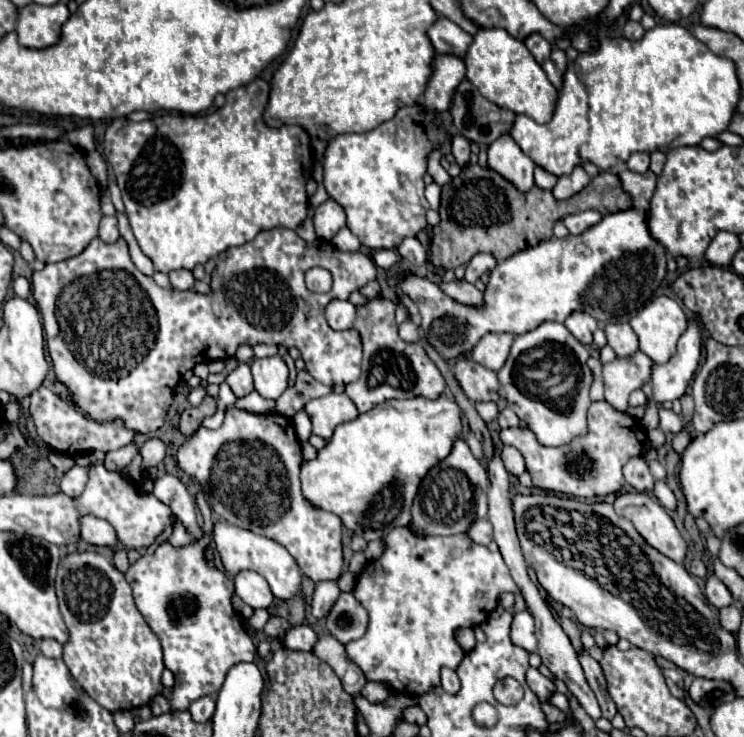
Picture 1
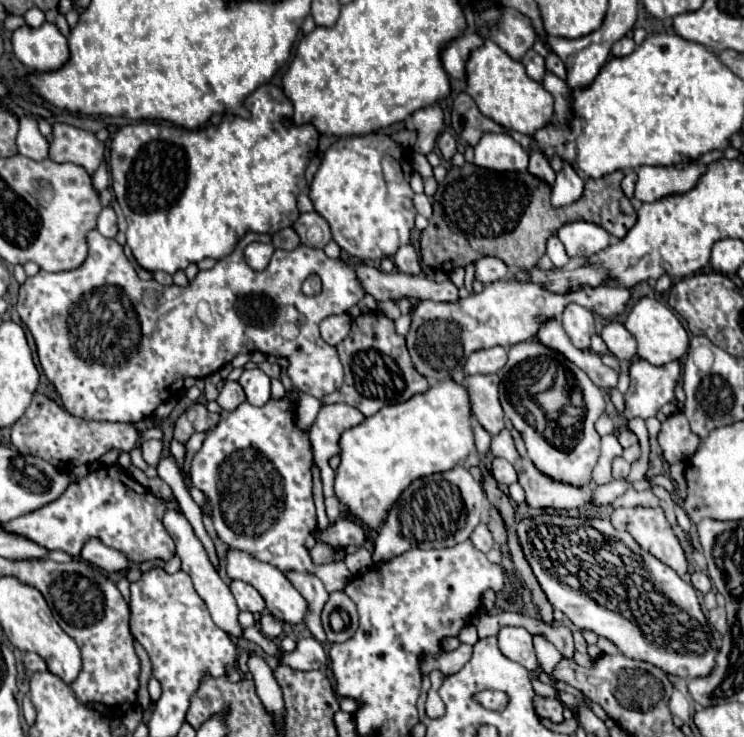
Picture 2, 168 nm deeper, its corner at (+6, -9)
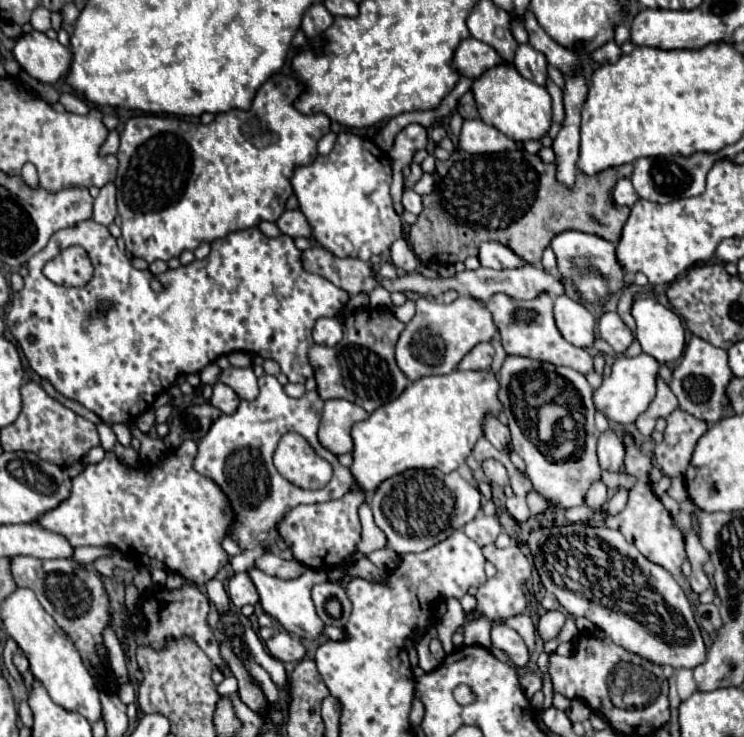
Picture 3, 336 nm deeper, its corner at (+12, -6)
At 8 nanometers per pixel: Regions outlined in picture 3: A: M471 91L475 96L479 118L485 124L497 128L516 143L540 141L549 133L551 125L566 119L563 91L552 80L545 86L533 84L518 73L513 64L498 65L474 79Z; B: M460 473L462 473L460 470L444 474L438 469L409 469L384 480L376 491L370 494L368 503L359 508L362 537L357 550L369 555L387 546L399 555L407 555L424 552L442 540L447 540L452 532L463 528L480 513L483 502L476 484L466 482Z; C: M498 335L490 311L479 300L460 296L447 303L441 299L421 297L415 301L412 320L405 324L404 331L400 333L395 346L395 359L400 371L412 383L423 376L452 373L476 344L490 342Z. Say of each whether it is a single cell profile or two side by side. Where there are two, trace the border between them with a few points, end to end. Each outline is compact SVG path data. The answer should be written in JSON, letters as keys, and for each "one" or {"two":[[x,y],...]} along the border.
{"A":{"two":[[545,86],[551,98],[551,120],[553,122]]},"B":{"two":[[368,503],[373,521],[386,537],[387,545]]},"C":"one"}

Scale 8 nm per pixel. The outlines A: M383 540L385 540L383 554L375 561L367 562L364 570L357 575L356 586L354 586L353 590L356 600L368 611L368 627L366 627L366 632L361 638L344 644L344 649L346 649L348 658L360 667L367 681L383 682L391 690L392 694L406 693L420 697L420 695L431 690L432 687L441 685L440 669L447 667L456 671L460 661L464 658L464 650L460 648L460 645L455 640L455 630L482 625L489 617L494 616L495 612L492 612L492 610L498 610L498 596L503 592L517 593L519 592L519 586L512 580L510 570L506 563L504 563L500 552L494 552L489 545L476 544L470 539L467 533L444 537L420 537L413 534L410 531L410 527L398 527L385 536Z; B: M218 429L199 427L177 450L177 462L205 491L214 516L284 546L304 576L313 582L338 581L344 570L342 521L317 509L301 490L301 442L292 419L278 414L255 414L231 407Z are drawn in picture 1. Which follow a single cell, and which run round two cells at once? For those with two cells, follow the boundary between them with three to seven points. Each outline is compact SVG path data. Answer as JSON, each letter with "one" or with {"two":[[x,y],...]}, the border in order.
{"A":"one","B":"one"}

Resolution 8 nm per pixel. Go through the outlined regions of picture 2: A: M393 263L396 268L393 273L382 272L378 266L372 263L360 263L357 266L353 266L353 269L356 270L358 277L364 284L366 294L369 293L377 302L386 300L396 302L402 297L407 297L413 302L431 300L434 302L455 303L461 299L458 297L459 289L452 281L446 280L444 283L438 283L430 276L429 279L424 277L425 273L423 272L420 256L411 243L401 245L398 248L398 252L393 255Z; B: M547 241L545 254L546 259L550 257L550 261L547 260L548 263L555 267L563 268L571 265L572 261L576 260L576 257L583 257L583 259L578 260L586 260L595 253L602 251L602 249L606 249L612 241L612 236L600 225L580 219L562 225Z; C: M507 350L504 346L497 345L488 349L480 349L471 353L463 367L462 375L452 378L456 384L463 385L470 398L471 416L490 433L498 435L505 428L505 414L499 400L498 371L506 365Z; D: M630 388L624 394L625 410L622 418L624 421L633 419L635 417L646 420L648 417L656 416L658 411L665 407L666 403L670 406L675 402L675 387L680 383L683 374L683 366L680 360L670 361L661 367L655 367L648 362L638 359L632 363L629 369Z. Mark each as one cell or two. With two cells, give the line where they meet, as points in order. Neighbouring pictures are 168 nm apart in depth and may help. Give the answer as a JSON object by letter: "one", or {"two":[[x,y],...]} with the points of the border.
{"A":{"two":[[396,271],[400,270],[415,275],[422,272]]},"B":{"two":[[555,233],[565,248],[565,252],[573,259]]},"C":{"two":[[462,374],[479,373],[496,374]]},"D":"one"}

